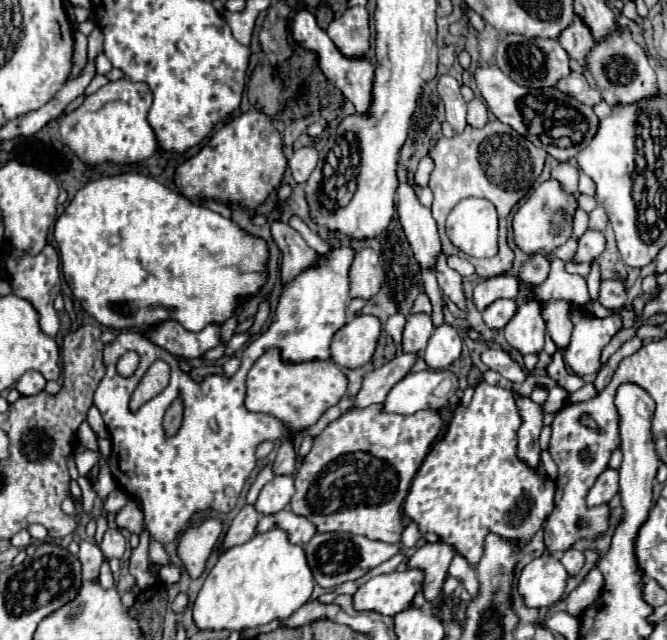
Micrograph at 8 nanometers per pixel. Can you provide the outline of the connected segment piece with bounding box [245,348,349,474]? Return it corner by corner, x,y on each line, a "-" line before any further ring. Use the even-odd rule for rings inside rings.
269,348
249,370
247,374
247,392
245,392
245,408
249,412
269,412
273,418
281,420
287,426
289,436
279,444
279,452
273,464
275,474
293,474
295,472
295,450
293,450
293,434
303,432
313,426
329,406
335,406
345,390
347,376
331,358
313,360
313,362
285,362
277,348

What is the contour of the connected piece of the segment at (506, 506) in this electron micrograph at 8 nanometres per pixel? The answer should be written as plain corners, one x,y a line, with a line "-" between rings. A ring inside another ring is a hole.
481,382
475,388
471,404
467,408
457,408
445,436
433,444
411,484
409,496
405,498
405,516
417,522
421,532
435,532
441,542
451,544
473,566
477,566
483,556
483,540
489,532
495,532
507,540
519,540
519,546
523,546
533,538
533,534
543,526
545,518
553,510
555,482
527,468
515,454
515,434
519,426
521,414
517,410
513,392

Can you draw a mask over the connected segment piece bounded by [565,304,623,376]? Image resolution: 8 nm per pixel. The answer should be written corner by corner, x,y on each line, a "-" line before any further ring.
575,304
571,306
569,318
573,322
573,338
565,350
565,362
577,376
595,374
601,368
599,356
603,346
623,326
621,314
615,312
611,316
597,318
583,306

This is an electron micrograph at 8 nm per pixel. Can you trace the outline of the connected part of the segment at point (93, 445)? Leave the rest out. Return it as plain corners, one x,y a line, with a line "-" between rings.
84,421
81,426
79,426
77,439
83,446
85,446
85,448
89,448
89,450
97,450
97,438
95,438
95,433
91,432
91,427
87,421

